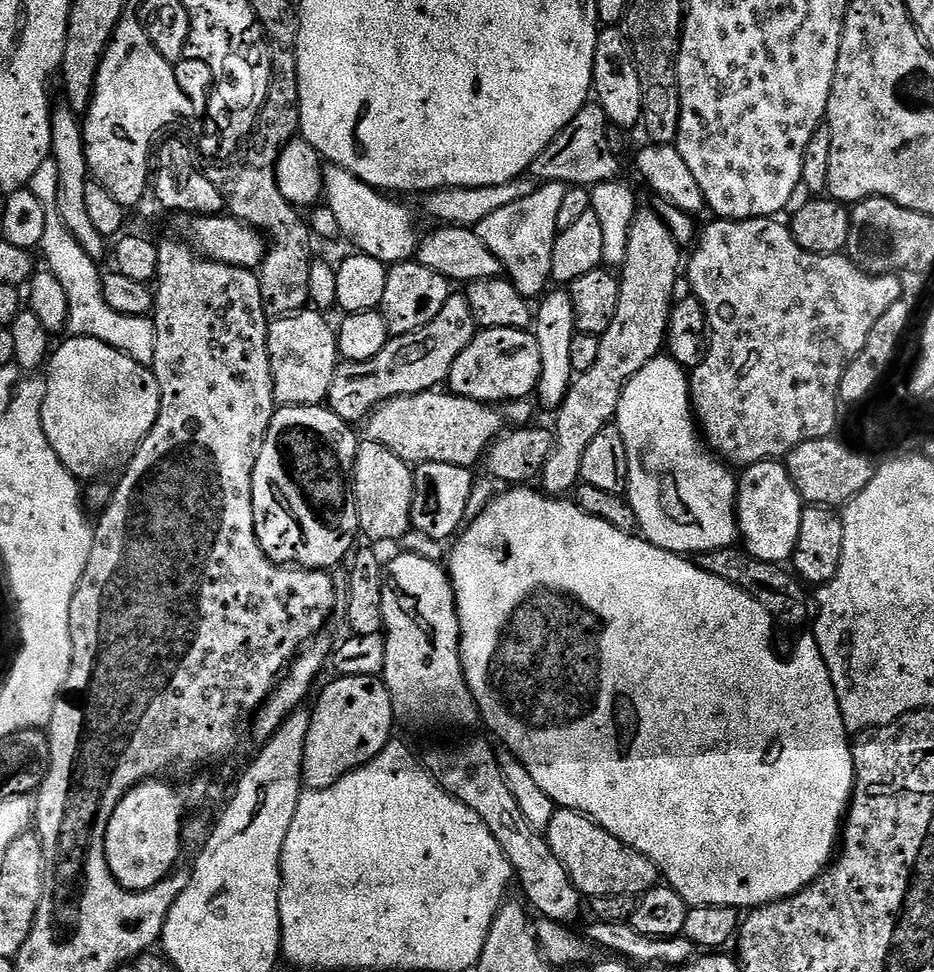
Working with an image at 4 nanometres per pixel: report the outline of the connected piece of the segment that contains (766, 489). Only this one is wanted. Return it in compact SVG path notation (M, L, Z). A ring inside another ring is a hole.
M763 460L747 465L741 472L736 489L736 523L743 551L761 564L791 561L806 505L794 482L790 482L788 467L780 460Z

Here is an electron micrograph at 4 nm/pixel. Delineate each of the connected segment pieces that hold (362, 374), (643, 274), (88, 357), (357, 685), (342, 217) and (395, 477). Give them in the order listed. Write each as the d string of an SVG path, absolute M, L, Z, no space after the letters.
M449 295L438 318L422 326L422 330L414 330L405 336L392 336L388 345L366 362L337 363L334 382L330 382L327 407L338 414L338 418L356 426L359 420L360 423L367 421L373 408L388 400L439 389L447 381L458 354L470 346L477 331L478 325L467 295Z
M637 207L630 226L630 242L626 242L626 258L618 268L620 293L614 322L610 322L610 330L600 337L594 366L573 379L566 398L554 412L556 444L538 477L539 487L547 495L563 497L581 483L582 454L586 454L586 446L590 446L598 430L615 421L622 390L626 390L630 378L665 351L668 316L677 295L676 279L682 276L680 253L682 247L667 224L660 220L655 207Z
M72 336L64 345L57 347L51 353L50 359L46 365L46 383L44 385L44 401L42 402L42 426L46 430L46 438L50 442L50 446L54 450L54 454L58 454L58 458L62 462L62 466L66 466L66 470L70 470L70 474L75 476L81 482L96 482L107 472L119 473L121 469L127 465L128 461L135 456L136 451L140 449L140 444L146 438L146 434L150 434L150 430L155 426L158 418L158 406L160 405L160 391L158 390L158 382L156 375L152 372L151 367L139 364L137 360L131 360L125 352L120 352L116 348L112 348L106 342L95 340L89 336Z
M336 676L319 689L316 709L311 709L310 730L306 734L303 783L309 789L334 786L348 772L363 768L393 739L394 717L388 687L379 676L354 678Z
M335 166L325 167L324 195L326 206L334 210L338 226L357 244L359 251L370 258L378 258L386 266L411 260L416 255L418 231L416 220L399 204L399 199L389 198L385 193L370 187L366 182L354 178L346 170Z
M367 438L356 446L356 461L352 467L352 493L360 519L361 533L372 540L400 540L412 528L414 472L398 454L390 454L386 446Z

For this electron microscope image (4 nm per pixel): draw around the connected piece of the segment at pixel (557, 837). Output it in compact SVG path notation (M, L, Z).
M557 807L546 829L548 845L554 850L558 862L566 866L566 874L572 885L585 897L626 896L639 898L657 887L656 864L650 862L638 850L627 848L614 834L596 823L591 816L584 816L569 808Z

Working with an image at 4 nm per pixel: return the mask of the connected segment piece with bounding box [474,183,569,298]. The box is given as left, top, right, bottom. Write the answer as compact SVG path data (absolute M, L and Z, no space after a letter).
M541 183L533 187L529 196L518 202L510 202L510 206L502 206L502 210L490 214L490 218L483 220L474 229L482 238L482 242L486 242L490 254L498 257L501 269L516 287L518 294L540 298L549 291L558 210L568 189L569 185L566 184Z

